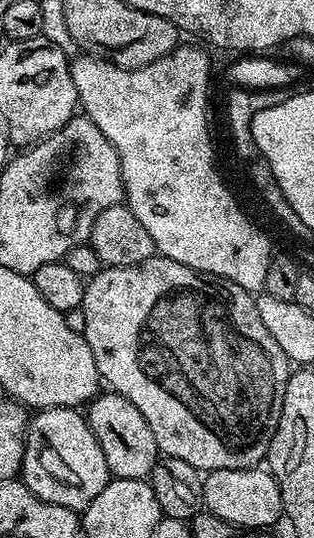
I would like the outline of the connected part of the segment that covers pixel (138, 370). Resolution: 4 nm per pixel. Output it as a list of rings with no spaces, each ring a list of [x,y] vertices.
[[[155,256],[140,264],[131,266],[107,266],[98,271],[86,283],[84,300],[80,307],[82,326],[80,332],[86,338],[88,348],[92,348],[92,356],[96,356],[96,368],[99,379],[106,382],[113,393],[124,396],[140,408],[140,416],[148,420],[148,428],[152,428],[152,436],[156,436],[159,451],[167,458],[185,460],[199,472],[236,468],[248,470],[257,467],[270,451],[272,436],[278,427],[280,412],[284,404],[284,388],[292,373],[292,363],[284,356],[280,344],[264,328],[260,320],[260,312],[256,312],[255,295],[249,290],[240,288],[240,284],[228,281],[227,278],[215,278],[212,274],[202,274],[199,270],[188,268],[184,264],[176,264],[176,260],[168,260]]]

